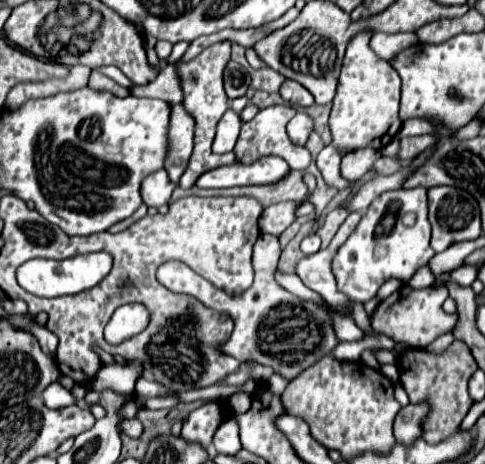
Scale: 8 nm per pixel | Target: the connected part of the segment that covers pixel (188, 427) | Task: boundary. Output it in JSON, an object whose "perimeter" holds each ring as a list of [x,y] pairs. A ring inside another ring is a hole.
{"perimeter":[[[224,400],[204,402],[182,420],[182,438],[186,442],[208,448],[212,444],[212,436],[216,434],[218,426],[228,418],[228,414],[232,414],[232,410],[224,406]]]}

